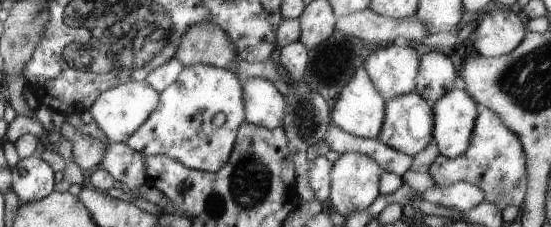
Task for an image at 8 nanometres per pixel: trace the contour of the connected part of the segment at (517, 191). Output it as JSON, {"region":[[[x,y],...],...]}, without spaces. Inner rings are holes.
{"region":[[[481,108],[476,121],[471,145],[462,156],[448,158],[439,154],[427,169],[435,185],[444,188],[457,182],[476,185],[480,199],[495,203],[502,211],[507,205],[516,205],[521,211],[526,203],[528,185],[528,157],[518,135],[490,109]]]}

